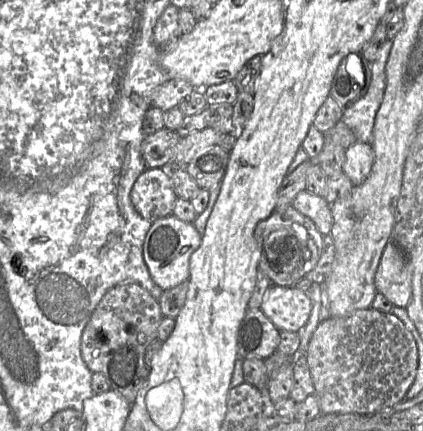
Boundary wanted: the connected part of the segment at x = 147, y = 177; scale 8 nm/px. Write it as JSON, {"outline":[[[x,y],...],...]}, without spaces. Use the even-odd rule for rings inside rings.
{"outline":[[[147,168],[131,190],[136,211],[150,222],[172,215],[177,199],[167,168]]]}

